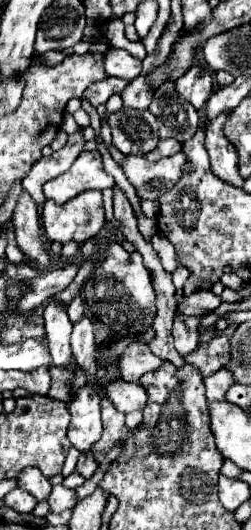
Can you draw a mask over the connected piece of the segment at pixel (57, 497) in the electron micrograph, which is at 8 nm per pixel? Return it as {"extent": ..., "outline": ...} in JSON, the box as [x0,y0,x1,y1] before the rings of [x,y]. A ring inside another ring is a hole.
{"extent":[47,484,77,512],"outline":[[[57,484],[53,486],[53,492],[51,496],[47,498],[49,506],[51,506],[51,512],[63,512],[63,510],[73,510],[73,502],[77,502],[77,496],[73,494],[73,490]]]}

